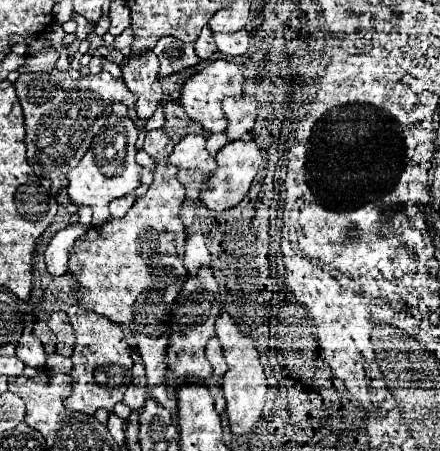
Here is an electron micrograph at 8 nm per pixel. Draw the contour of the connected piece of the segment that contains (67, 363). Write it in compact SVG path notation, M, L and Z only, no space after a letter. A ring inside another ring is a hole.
M54 353L54 355L48 355L46 367L52 371L58 371L58 373L70 373L72 371L72 359Z

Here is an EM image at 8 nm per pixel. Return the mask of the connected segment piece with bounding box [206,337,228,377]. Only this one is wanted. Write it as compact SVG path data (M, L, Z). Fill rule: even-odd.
M214 337L214 339L210 339L210 343L208 343L208 347L206 347L206 355L208 355L208 359L210 359L212 367L214 367L216 377L222 377L222 375L224 375L224 371L228 369L228 365L224 363L222 347L220 347L220 343L218 343L218 339L216 339L216 337Z

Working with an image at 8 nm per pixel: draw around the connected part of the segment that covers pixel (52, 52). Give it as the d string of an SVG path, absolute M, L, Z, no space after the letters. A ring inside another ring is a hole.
M48 49L48 53L36 53L36 55L28 55L28 63L24 67L18 69L18 73L36 73L36 71L50 71L56 67L56 59L58 59L58 51L56 49Z

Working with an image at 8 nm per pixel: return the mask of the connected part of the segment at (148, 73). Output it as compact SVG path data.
M152 51L140 57L130 57L122 67L122 73L126 87L136 95L136 127L144 129L164 99L164 89L158 81L158 57Z

